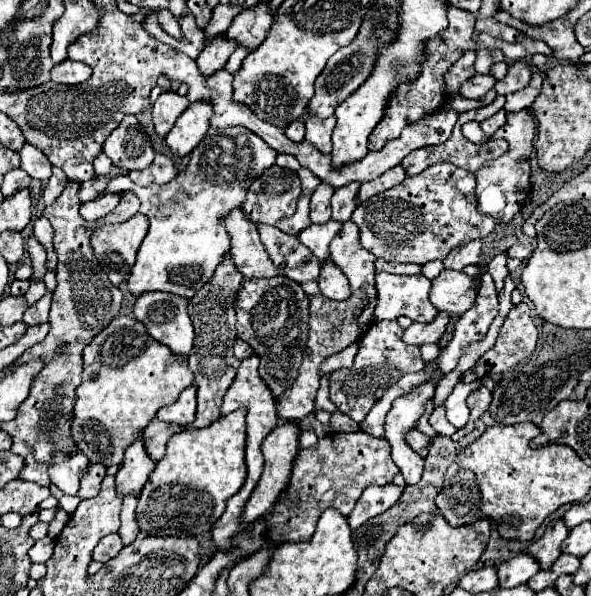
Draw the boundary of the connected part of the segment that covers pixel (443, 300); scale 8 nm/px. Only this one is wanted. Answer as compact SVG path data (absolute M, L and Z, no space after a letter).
M444 269L430 289L430 301L438 311L464 315L476 299L476 279L468 277L462 271Z

